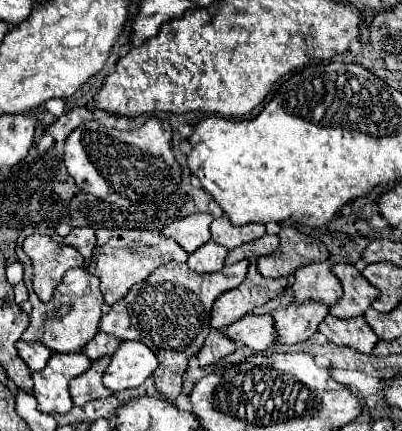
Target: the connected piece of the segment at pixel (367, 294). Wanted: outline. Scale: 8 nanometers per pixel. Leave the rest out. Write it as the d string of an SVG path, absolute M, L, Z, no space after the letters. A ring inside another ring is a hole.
M334 264L332 270L344 288L344 296L330 308L330 314L338 318L362 316L366 308L380 296L378 290L368 284L360 270L352 264Z

